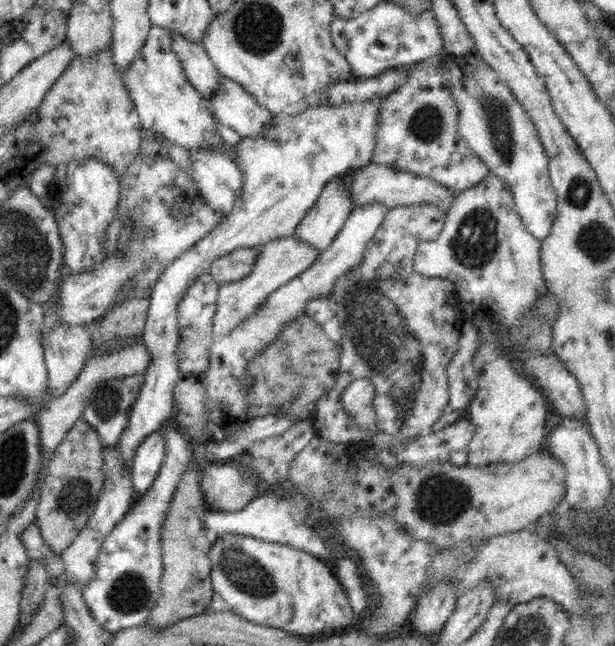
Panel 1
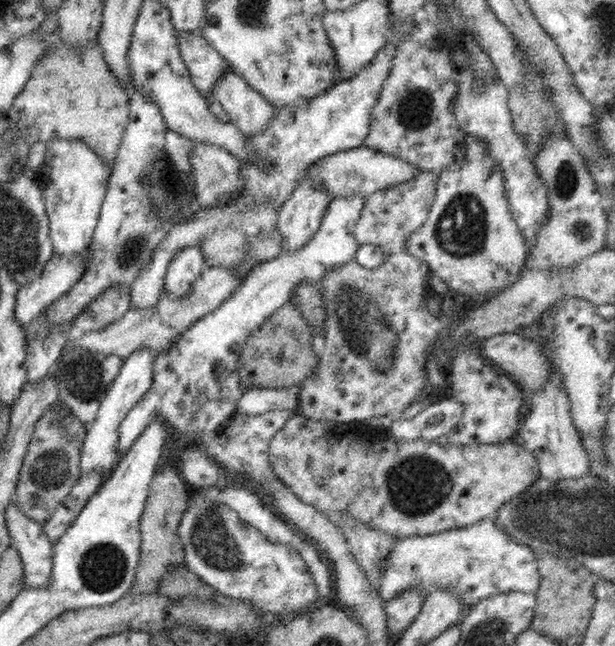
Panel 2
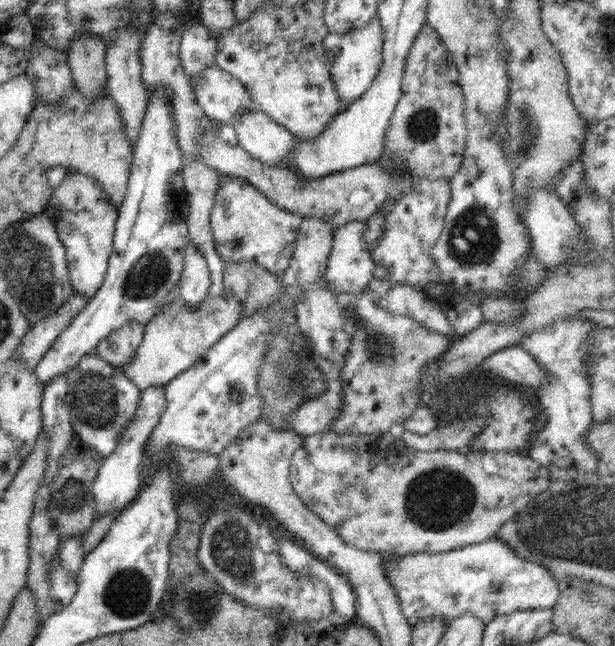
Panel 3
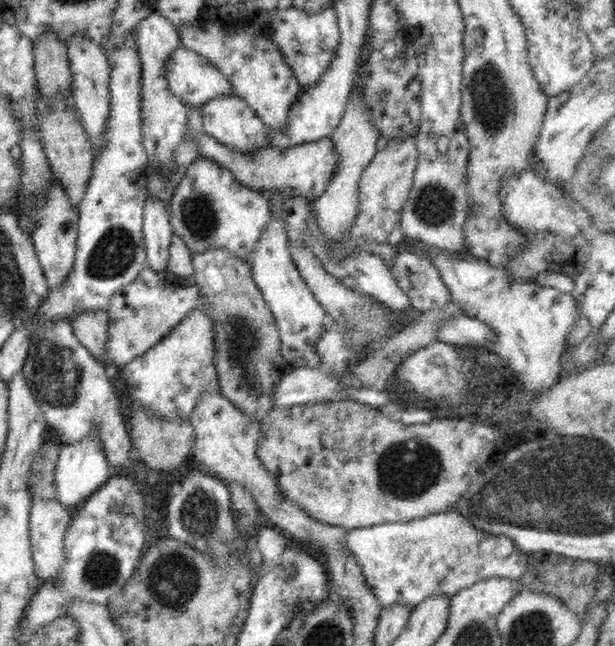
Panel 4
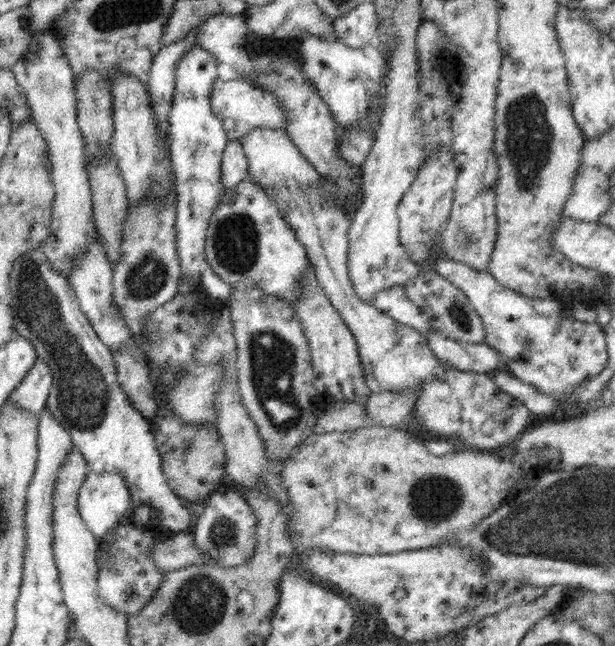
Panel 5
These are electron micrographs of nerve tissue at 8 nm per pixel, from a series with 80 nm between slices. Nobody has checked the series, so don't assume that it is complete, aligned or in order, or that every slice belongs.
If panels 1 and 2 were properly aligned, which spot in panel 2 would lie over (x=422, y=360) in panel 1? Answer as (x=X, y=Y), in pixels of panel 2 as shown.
(x=404, y=345)

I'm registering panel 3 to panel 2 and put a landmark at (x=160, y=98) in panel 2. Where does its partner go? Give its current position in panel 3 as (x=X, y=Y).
(x=169, y=122)

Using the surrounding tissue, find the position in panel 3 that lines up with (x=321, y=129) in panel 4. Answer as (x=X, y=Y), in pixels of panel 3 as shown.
(x=359, y=156)

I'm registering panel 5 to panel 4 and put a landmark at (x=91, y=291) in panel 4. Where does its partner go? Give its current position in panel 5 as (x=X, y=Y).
(x=125, y=313)

